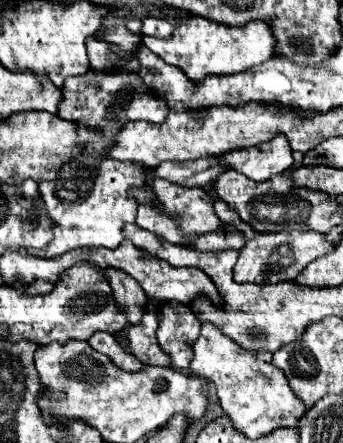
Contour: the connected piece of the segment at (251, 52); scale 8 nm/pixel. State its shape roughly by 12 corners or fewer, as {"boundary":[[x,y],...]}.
{"boundary":[[178,21],[170,39],[142,43],[190,81],[268,61],[264,21],[228,27]]}

